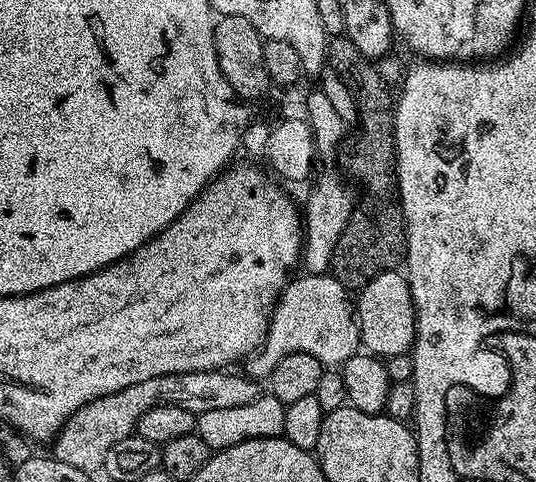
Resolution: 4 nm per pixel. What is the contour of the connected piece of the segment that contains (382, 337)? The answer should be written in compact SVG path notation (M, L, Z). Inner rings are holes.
M396 270L380 272L359 289L354 304L356 323L360 325L360 343L377 358L405 355L416 340L416 311L410 286Z

